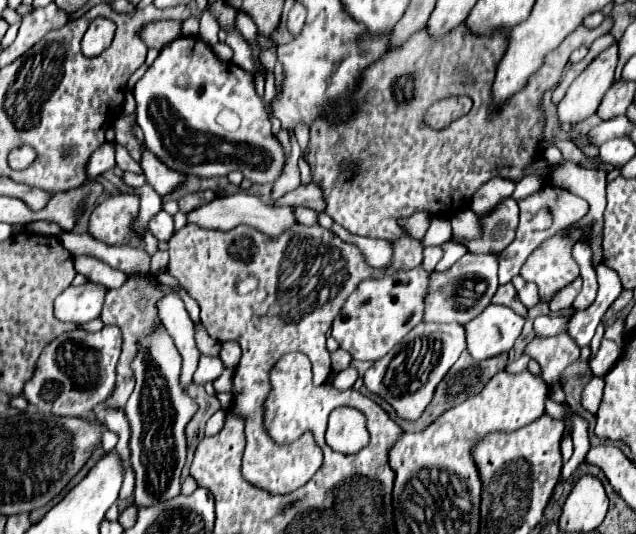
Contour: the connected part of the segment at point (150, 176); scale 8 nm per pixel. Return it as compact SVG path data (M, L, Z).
M132 125L132 133L138 137L138 141L142 143L144 151L142 151L142 159L140 159L140 167L144 171L146 181L154 187L155 191L161 196L170 194L185 180L185 175L166 167L152 151L148 151L144 139L142 139L142 131L138 129L138 125Z

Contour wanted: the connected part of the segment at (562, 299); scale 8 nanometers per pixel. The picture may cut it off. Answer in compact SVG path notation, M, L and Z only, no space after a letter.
M578 277L576 281L572 281L572 285L560 289L560 291L554 295L554 299L550 301L550 311L556 313L556 311L562 311L562 309L568 309L568 307L572 305L572 301L576 299L576 295L580 293L580 289L582 289L582 279Z

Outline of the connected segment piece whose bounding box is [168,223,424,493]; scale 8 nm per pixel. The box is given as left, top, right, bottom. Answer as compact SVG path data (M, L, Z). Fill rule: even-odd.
M186 225L180 231L172 235L172 241L168 241L170 247L170 263L168 271L174 275L186 293L196 299L200 305L200 319L206 327L208 335L220 343L224 341L236 341L242 349L240 365L234 371L232 379L232 395L234 395L234 407L230 407L226 413L238 415L244 421L244 429L248 445L244 451L242 461L242 473L246 481L252 481L252 485L260 485L262 489L268 489L272 493L292 493L306 485L314 473L322 465L322 449L314 443L312 433L306 432L300 441L294 441L292 445L276 445L272 439L264 433L263 406L264 397L271 390L269 375L272 365L280 359L280 355L287 351L300 351L306 353L306 357L312 363L314 383L326 383L326 379L332 373L330 367L330 353L326 351L326 331L330 329L336 313L340 311L340 305L348 299L348 295L356 289L356 285L366 277L382 277L386 271L396 273L396 269L408 269L422 263L422 243L412 237L400 237L392 241L392 261L388 267L394 269L374 269L366 263L362 251L342 241L338 235L334 235L330 229L318 227L318 225L300 225L286 229L278 237L268 237L264 233L258 233L254 227L238 225L230 231L216 231L216 229L202 229L198 225ZM288 309L310 309L306 313L300 313L298 317L288 317Z

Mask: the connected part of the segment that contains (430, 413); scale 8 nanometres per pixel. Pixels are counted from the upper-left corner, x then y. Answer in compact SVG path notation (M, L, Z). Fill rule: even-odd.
M464 351L464 353L460 355L460 359L452 365L452 369L448 371L448 375L444 377L444 381L436 387L436 393L434 393L434 401L432 401L432 405L428 405L428 409L424 411L424 415L422 415L418 421L414 421L414 423L396 417L396 411L394 411L384 399L380 399L380 397L376 397L376 395L370 395L370 399L376 401L376 403L380 403L380 407L386 409L386 413L390 415L390 419L396 421L396 423L402 427L402 431L422 431L422 429L426 429L434 419L438 419L444 411L452 409L454 405L466 401L466 399L472 397L472 395L478 395L478 393L486 387L486 383L488 383L496 373L504 371L504 367L506 367L506 359L508 359L508 353L502 353L500 357L490 357L488 361L472 361L472 357L468 357L468 351Z

